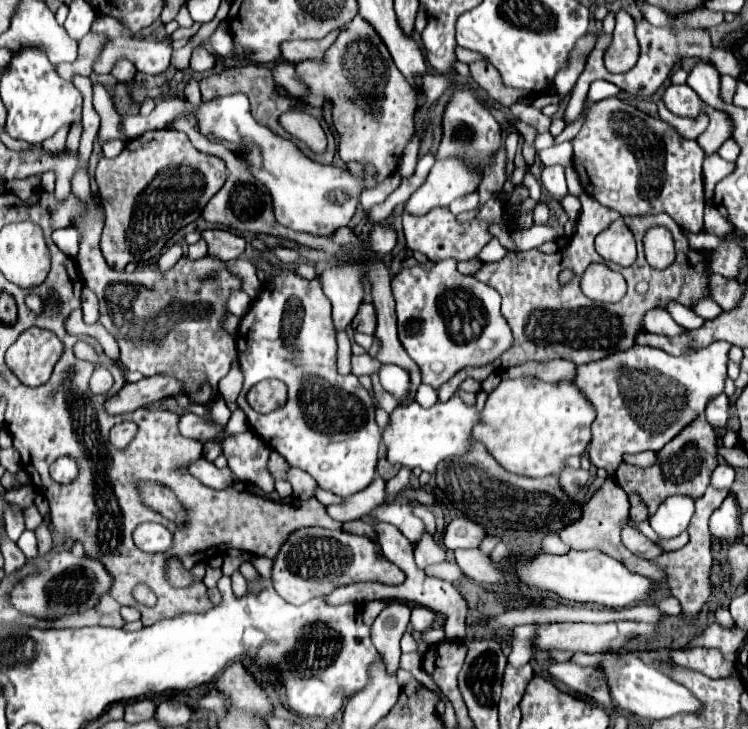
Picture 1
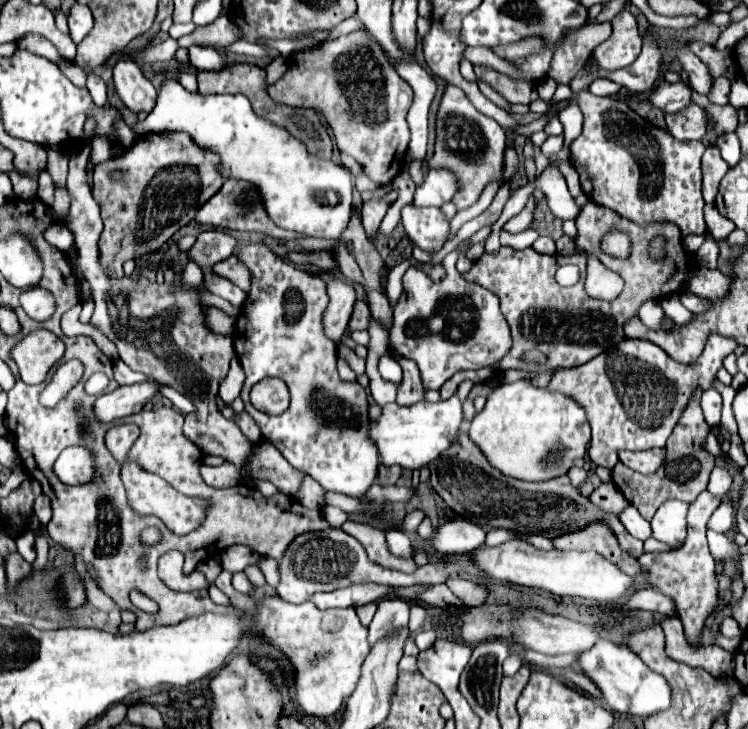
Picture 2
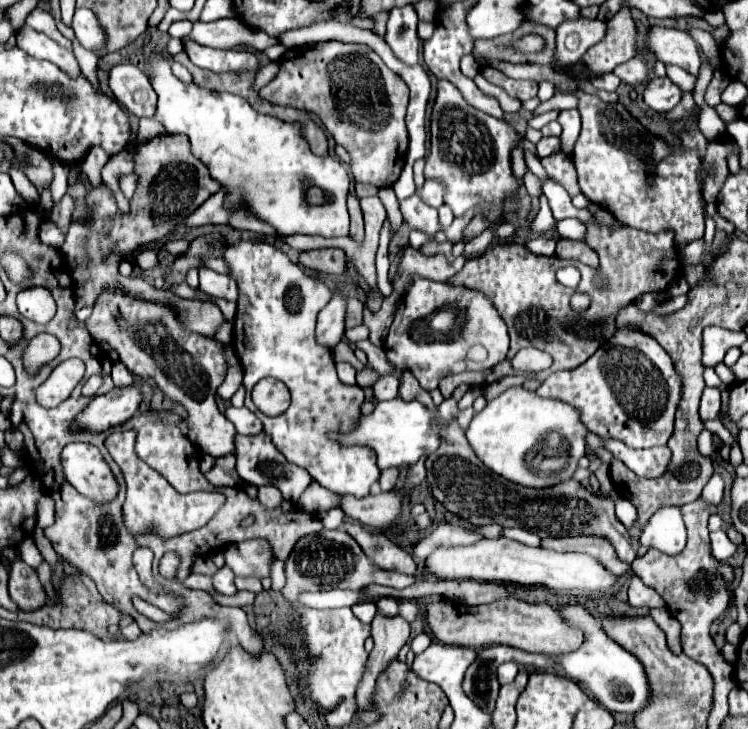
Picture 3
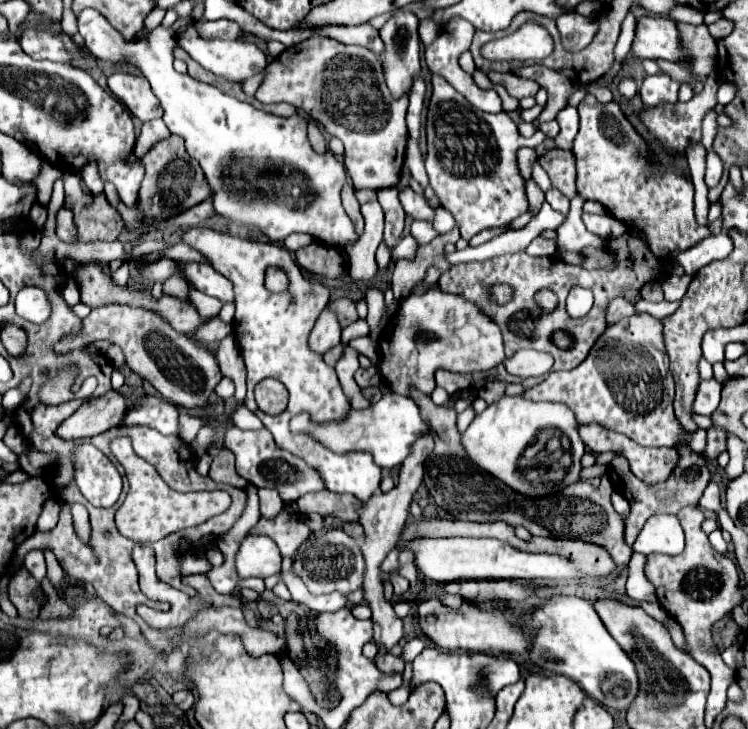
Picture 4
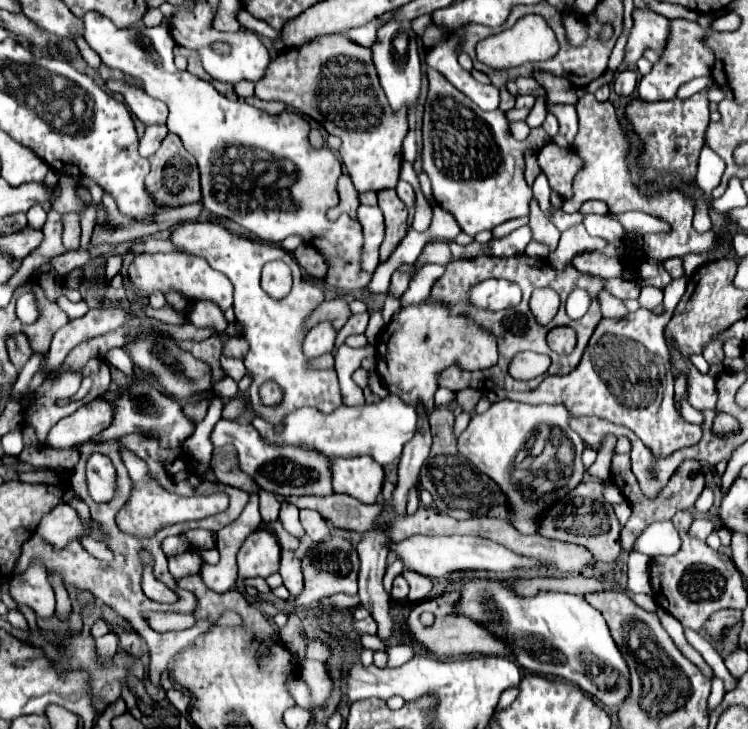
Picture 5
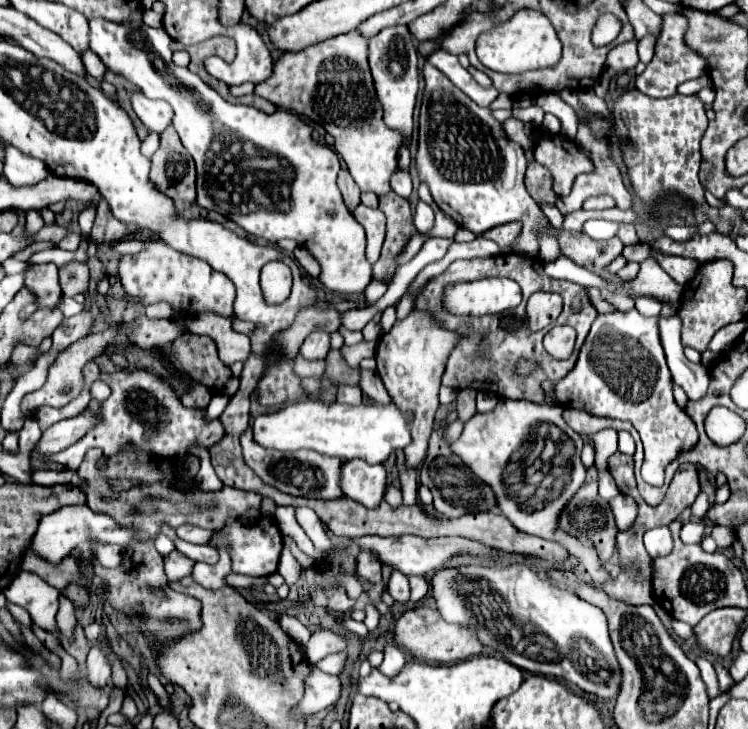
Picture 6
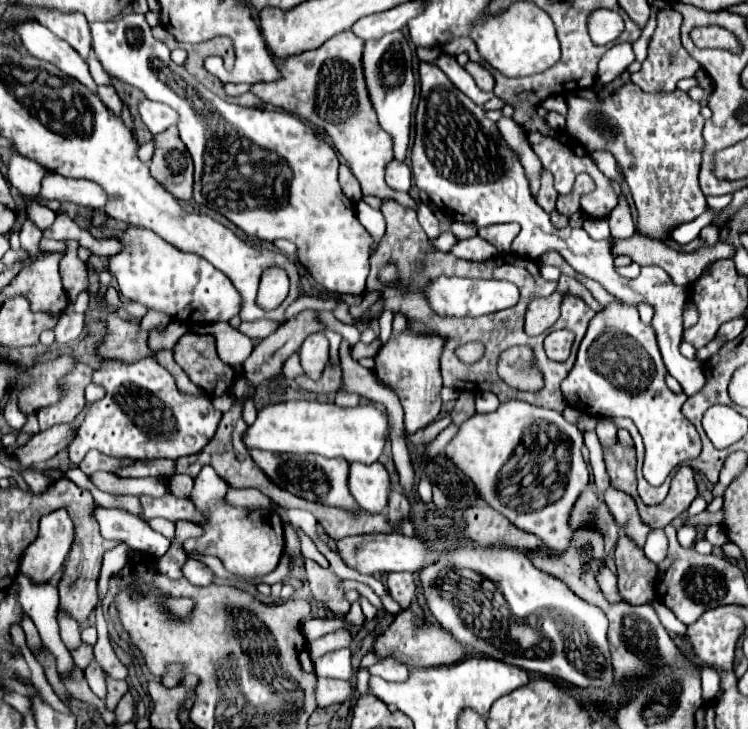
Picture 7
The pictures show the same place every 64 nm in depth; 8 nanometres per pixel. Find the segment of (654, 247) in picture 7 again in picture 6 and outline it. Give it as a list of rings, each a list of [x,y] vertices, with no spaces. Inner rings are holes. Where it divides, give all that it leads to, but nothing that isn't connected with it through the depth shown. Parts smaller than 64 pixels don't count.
[[[642,242],[642,244],[638,244],[638,246],[624,246],[624,252],[622,252],[622,256],[624,256],[626,260],[642,262],[642,260],[646,260],[648,256],[652,256],[650,252],[652,252],[652,250],[648,248],[648,244],[646,244],[646,242]],[[654,256],[654,258],[680,286],[688,284],[692,274],[696,274],[696,268],[700,266],[698,260],[694,260],[694,258],[682,258],[682,256],[674,256],[674,258],[672,256]]]

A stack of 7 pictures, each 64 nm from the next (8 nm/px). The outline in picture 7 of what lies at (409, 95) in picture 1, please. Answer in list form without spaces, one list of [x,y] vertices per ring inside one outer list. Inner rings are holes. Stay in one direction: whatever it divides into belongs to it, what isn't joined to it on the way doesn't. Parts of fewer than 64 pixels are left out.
[[[352,30],[340,32],[316,50],[286,58],[286,62],[280,66],[282,76],[278,80],[270,84],[254,84],[250,90],[262,102],[302,116],[318,128],[326,130],[334,142],[334,148],[346,160],[348,168],[360,182],[364,194],[372,194],[378,198],[394,198],[404,206],[416,208],[416,202],[408,194],[388,188],[384,180],[386,166],[394,160],[392,136],[388,136],[376,120],[376,110],[372,108],[368,86],[364,80],[364,66],[360,62],[362,52],[364,40],[360,40]]]

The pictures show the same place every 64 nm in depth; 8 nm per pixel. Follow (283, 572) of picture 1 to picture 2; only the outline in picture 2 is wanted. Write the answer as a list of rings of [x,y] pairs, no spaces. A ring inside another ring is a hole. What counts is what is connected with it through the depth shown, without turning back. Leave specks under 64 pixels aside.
[[[328,528],[328,530],[316,530],[316,532],[304,532],[292,540],[292,544],[286,548],[284,556],[278,560],[278,572],[280,572],[280,584],[276,586],[276,592],[280,598],[292,604],[306,602],[316,592],[330,592],[332,588],[342,588],[348,584],[362,584],[362,582],[376,582],[376,584],[388,584],[388,586],[410,586],[418,580],[424,580],[428,574],[426,568],[420,568],[414,574],[398,572],[384,568],[372,560],[368,560],[366,548],[346,534],[340,528]]]

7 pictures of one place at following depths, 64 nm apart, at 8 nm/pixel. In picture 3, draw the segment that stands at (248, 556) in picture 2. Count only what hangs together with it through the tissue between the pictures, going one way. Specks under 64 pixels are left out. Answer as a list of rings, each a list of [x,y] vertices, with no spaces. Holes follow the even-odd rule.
[[[246,540],[228,546],[224,550],[224,560],[236,576],[264,578],[270,572],[272,552],[264,540]]]

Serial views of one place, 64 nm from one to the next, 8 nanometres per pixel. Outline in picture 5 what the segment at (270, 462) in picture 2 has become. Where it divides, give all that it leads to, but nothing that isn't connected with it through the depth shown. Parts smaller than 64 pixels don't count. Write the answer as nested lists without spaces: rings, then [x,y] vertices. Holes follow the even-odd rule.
[[[220,420],[214,426],[212,432],[212,444],[214,446],[226,446],[232,444],[238,452],[240,470],[254,478],[254,482],[268,492],[274,492],[278,496],[304,496],[304,494],[332,494],[330,484],[330,458],[318,452],[308,452],[296,446],[272,446],[262,440],[262,436],[248,424],[248,422],[232,422],[232,420]]]

